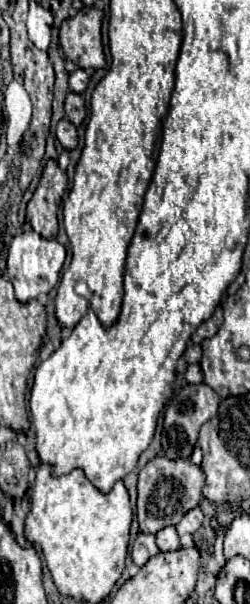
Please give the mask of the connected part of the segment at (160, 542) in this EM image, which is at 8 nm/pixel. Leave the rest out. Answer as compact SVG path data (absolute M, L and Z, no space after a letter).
M166 526L164 530L160 530L156 534L156 546L160 548L160 552L172 552L172 550L176 550L180 546L178 544L176 528L174 526Z

